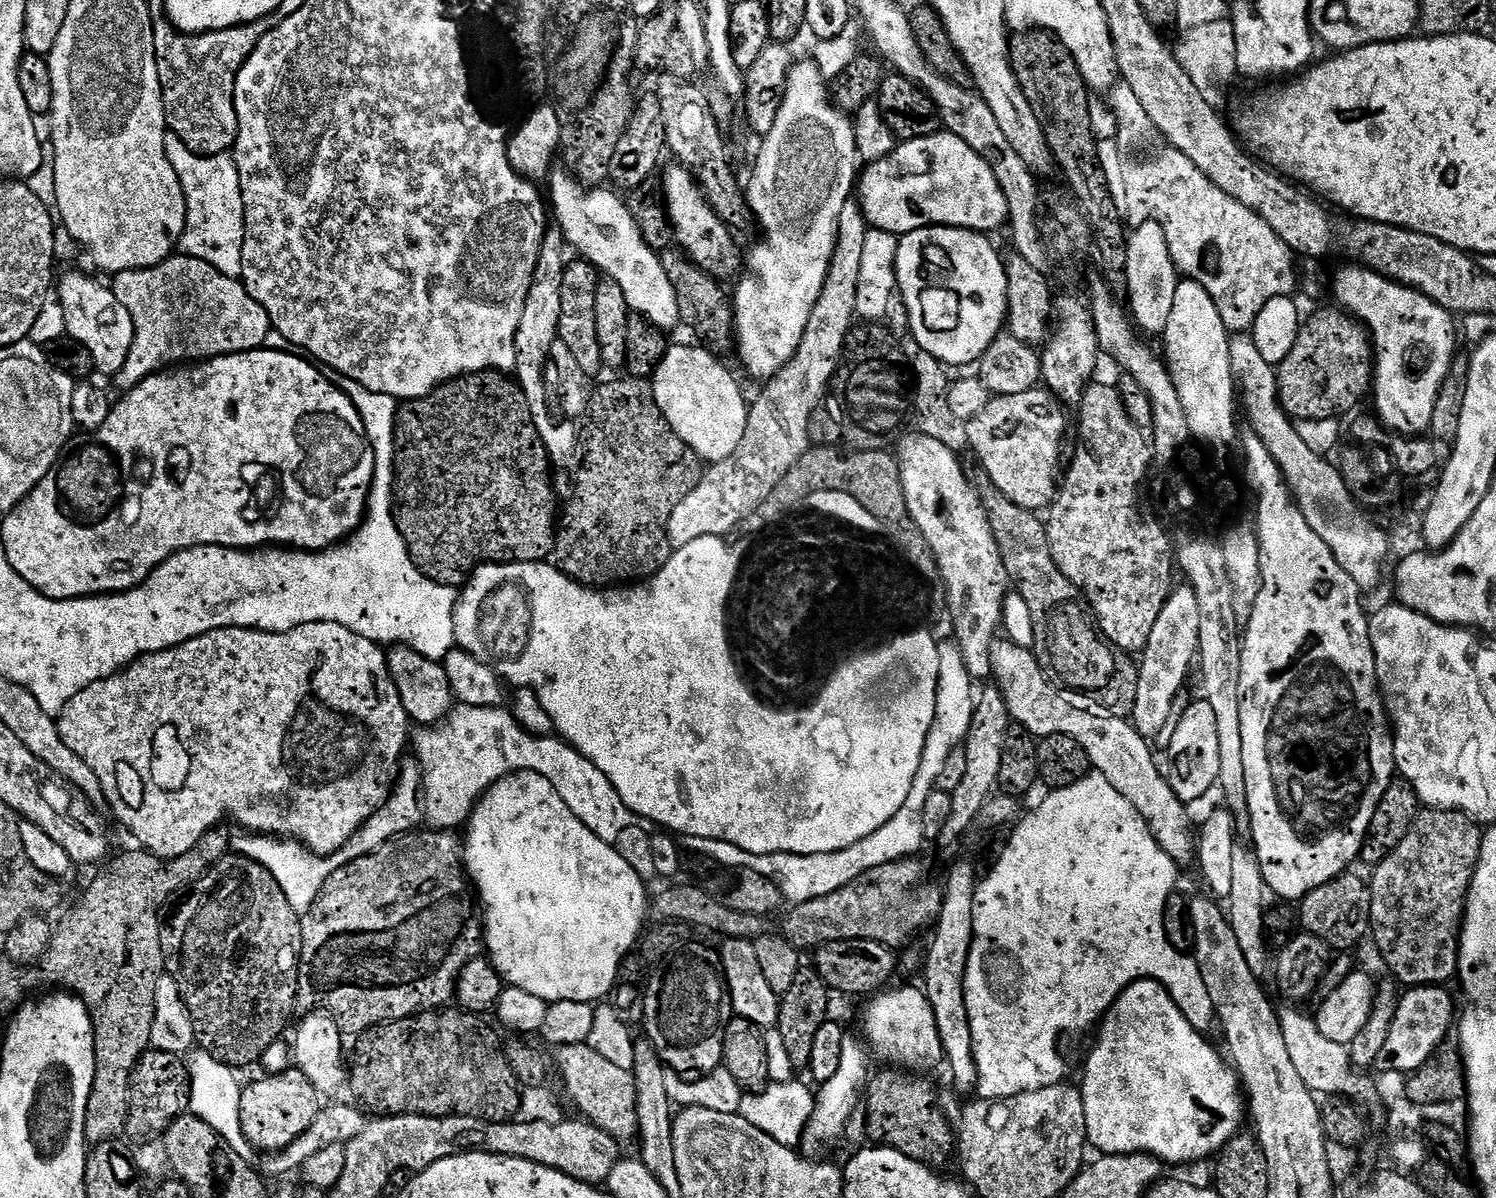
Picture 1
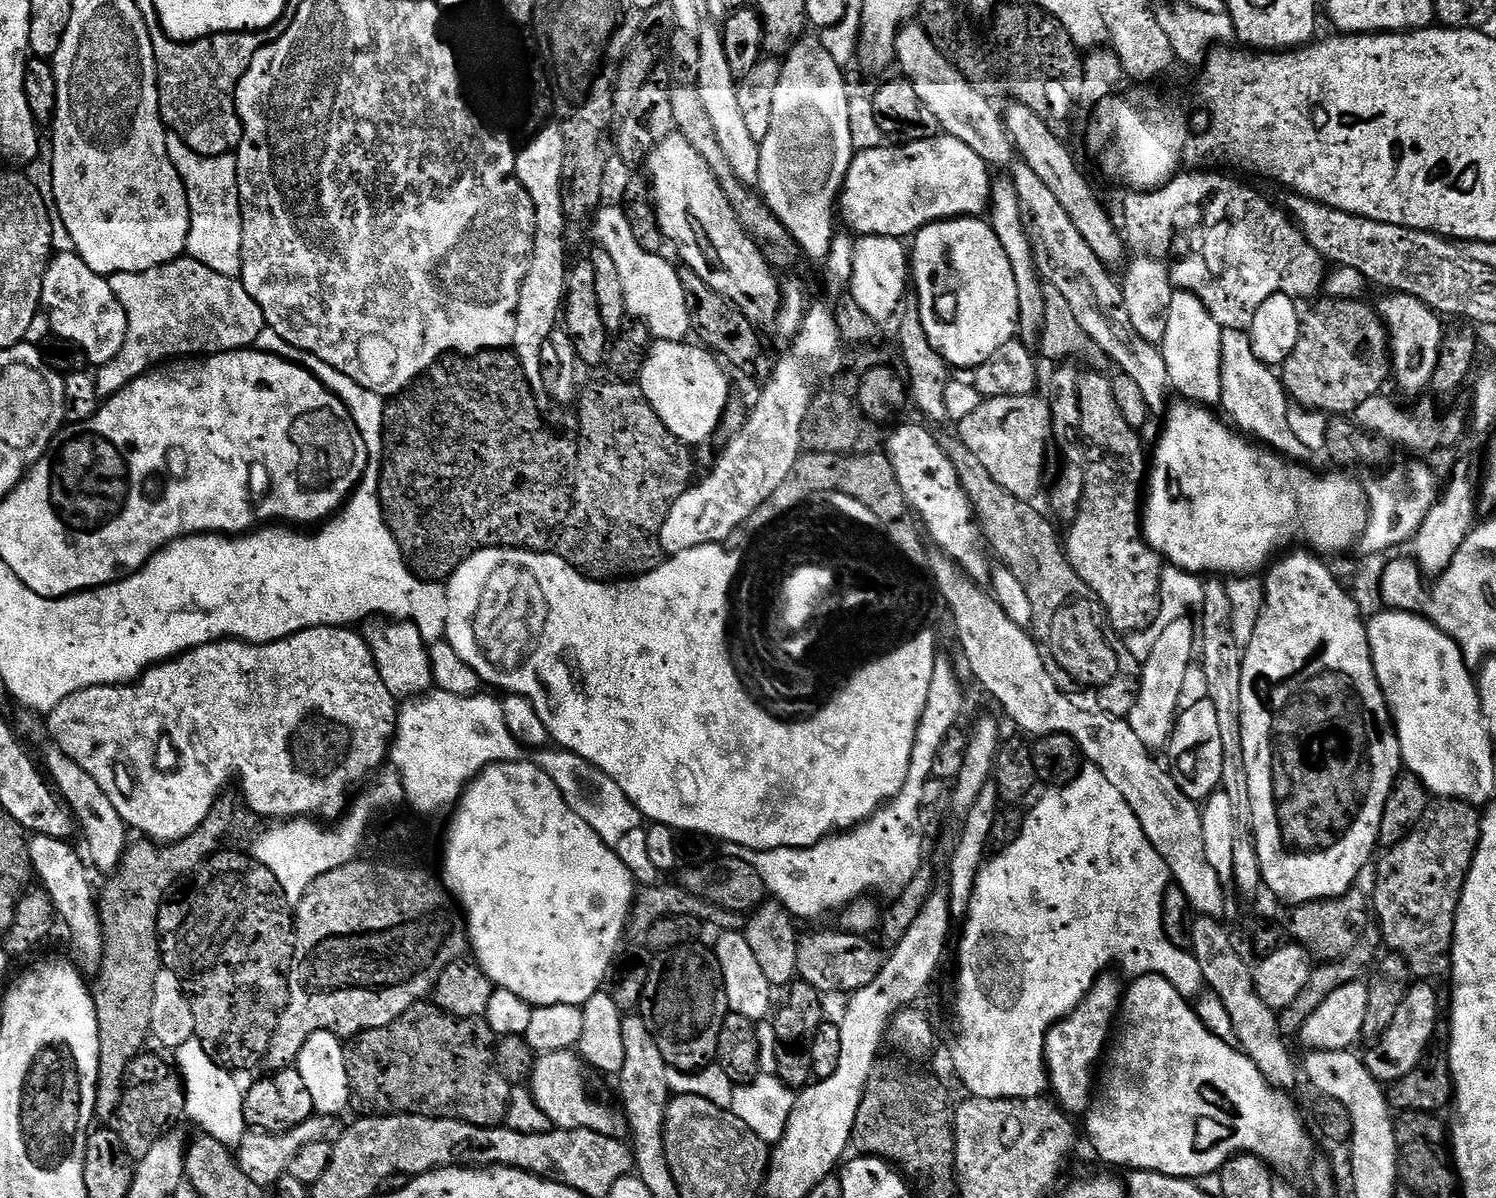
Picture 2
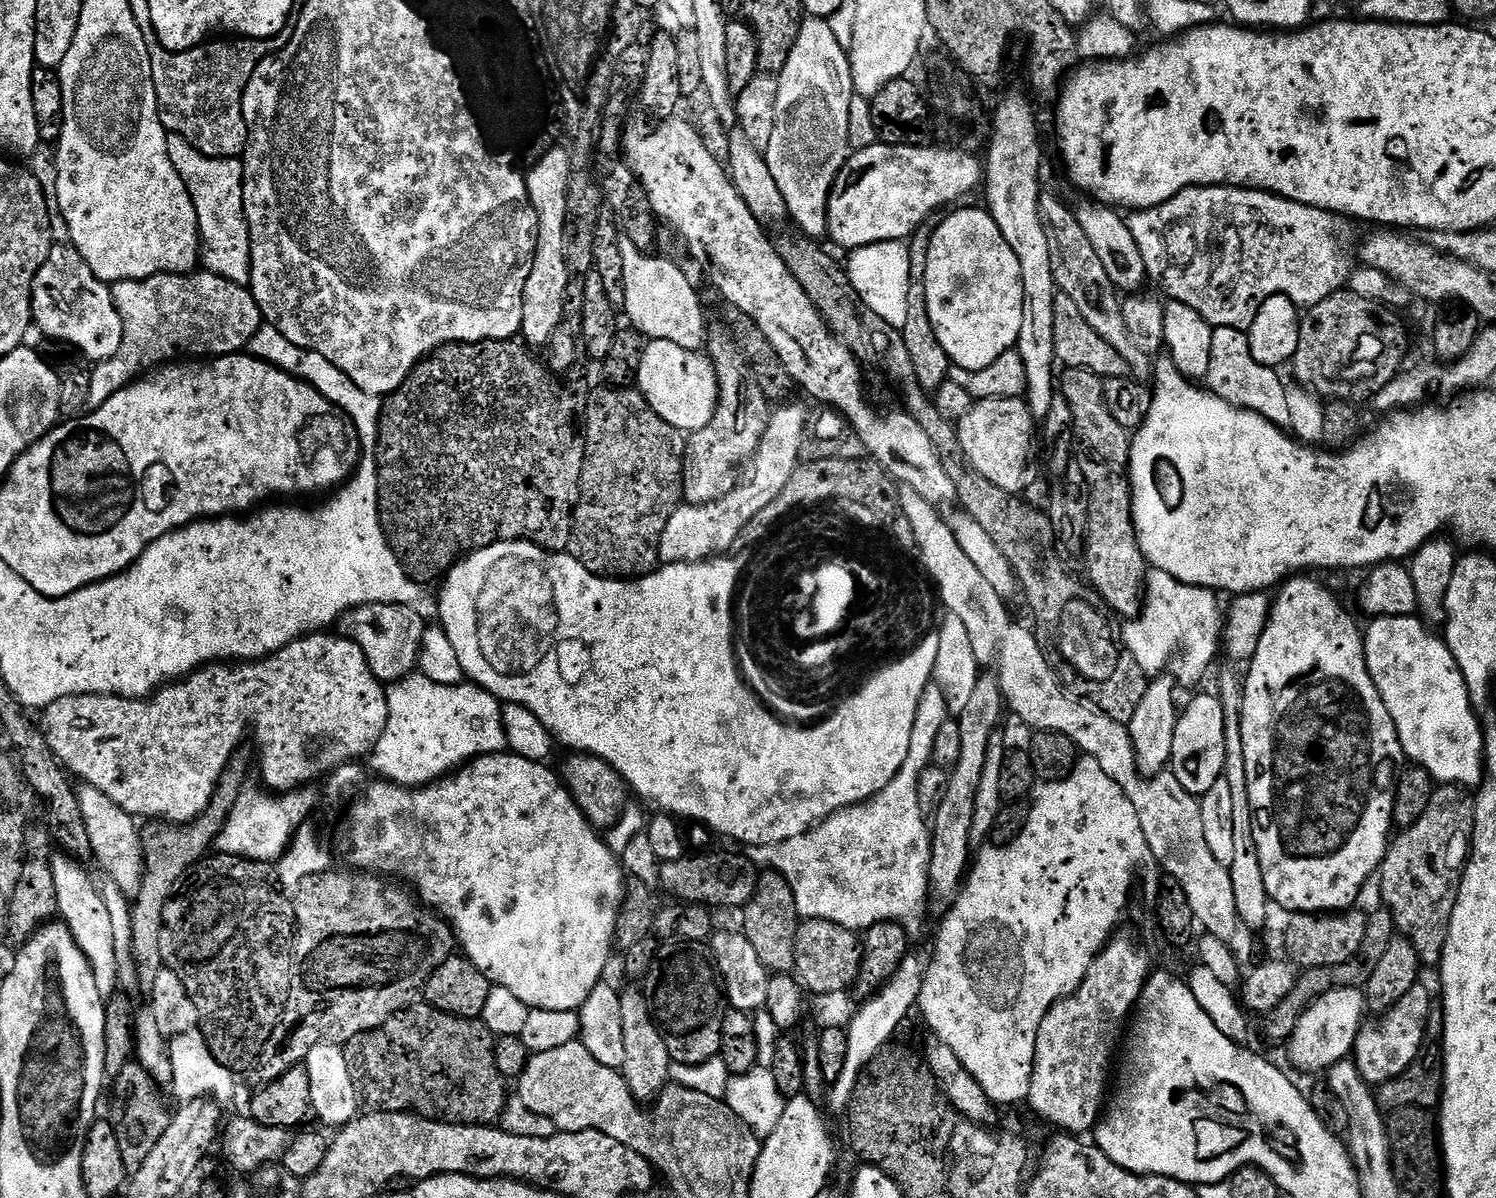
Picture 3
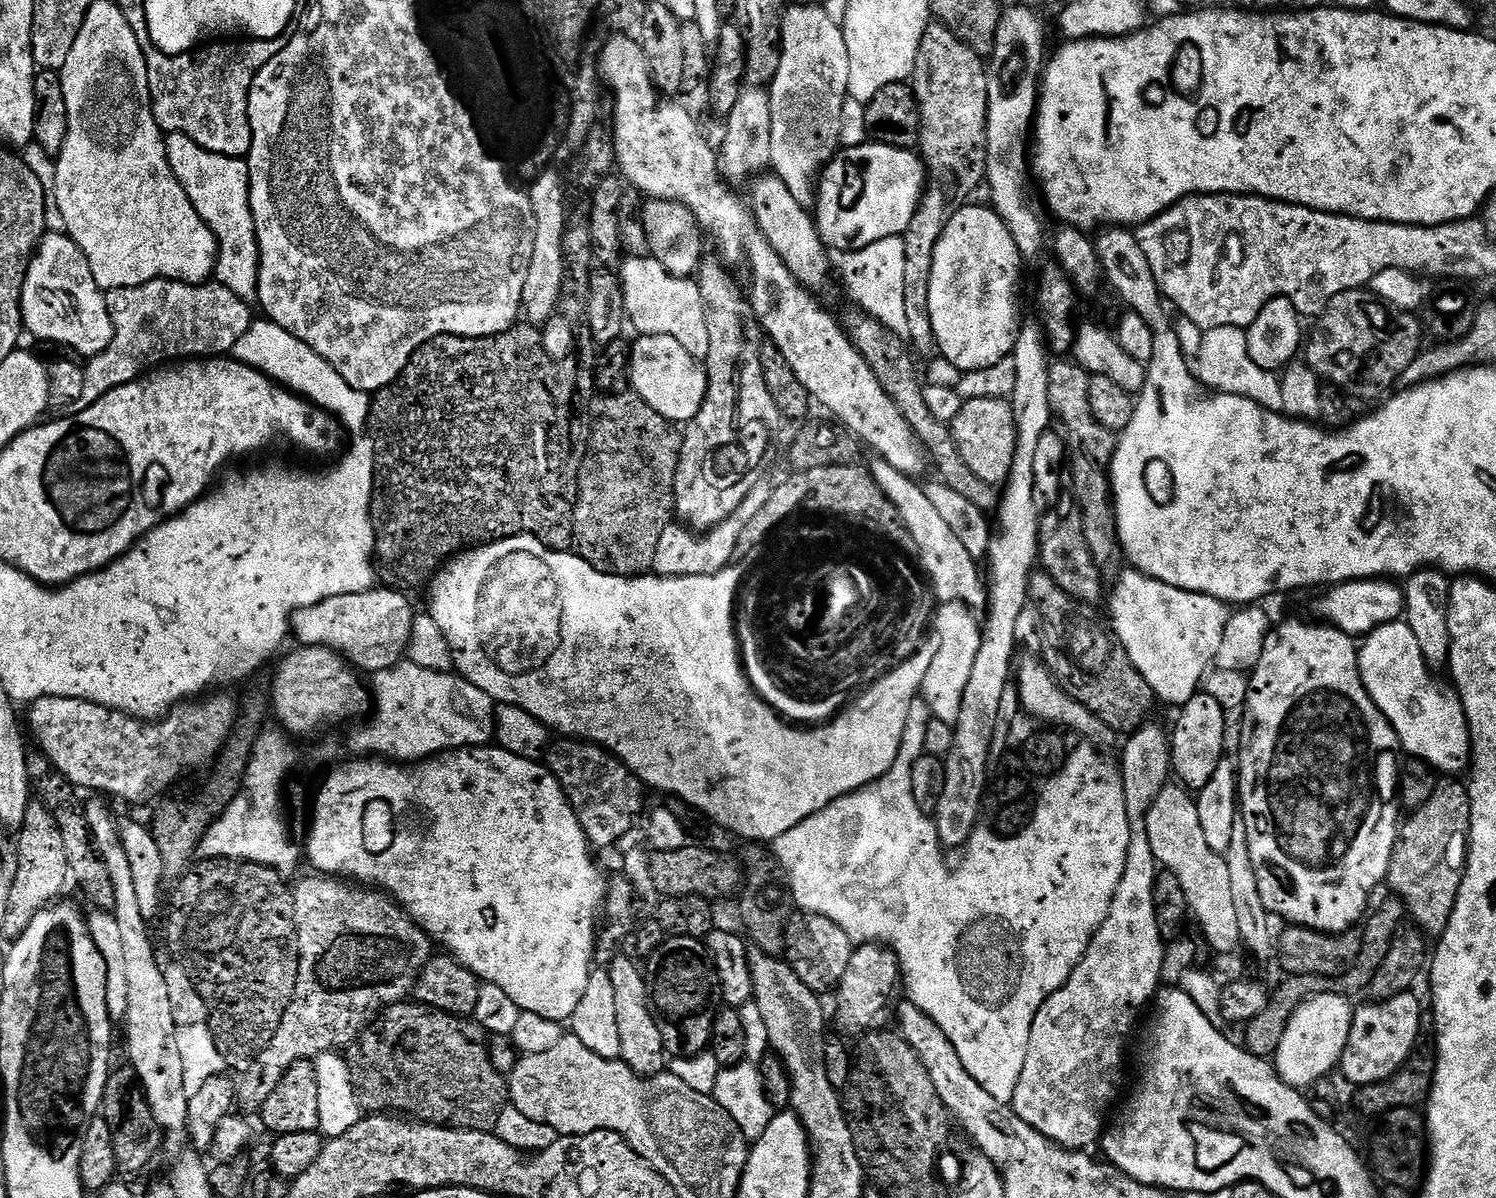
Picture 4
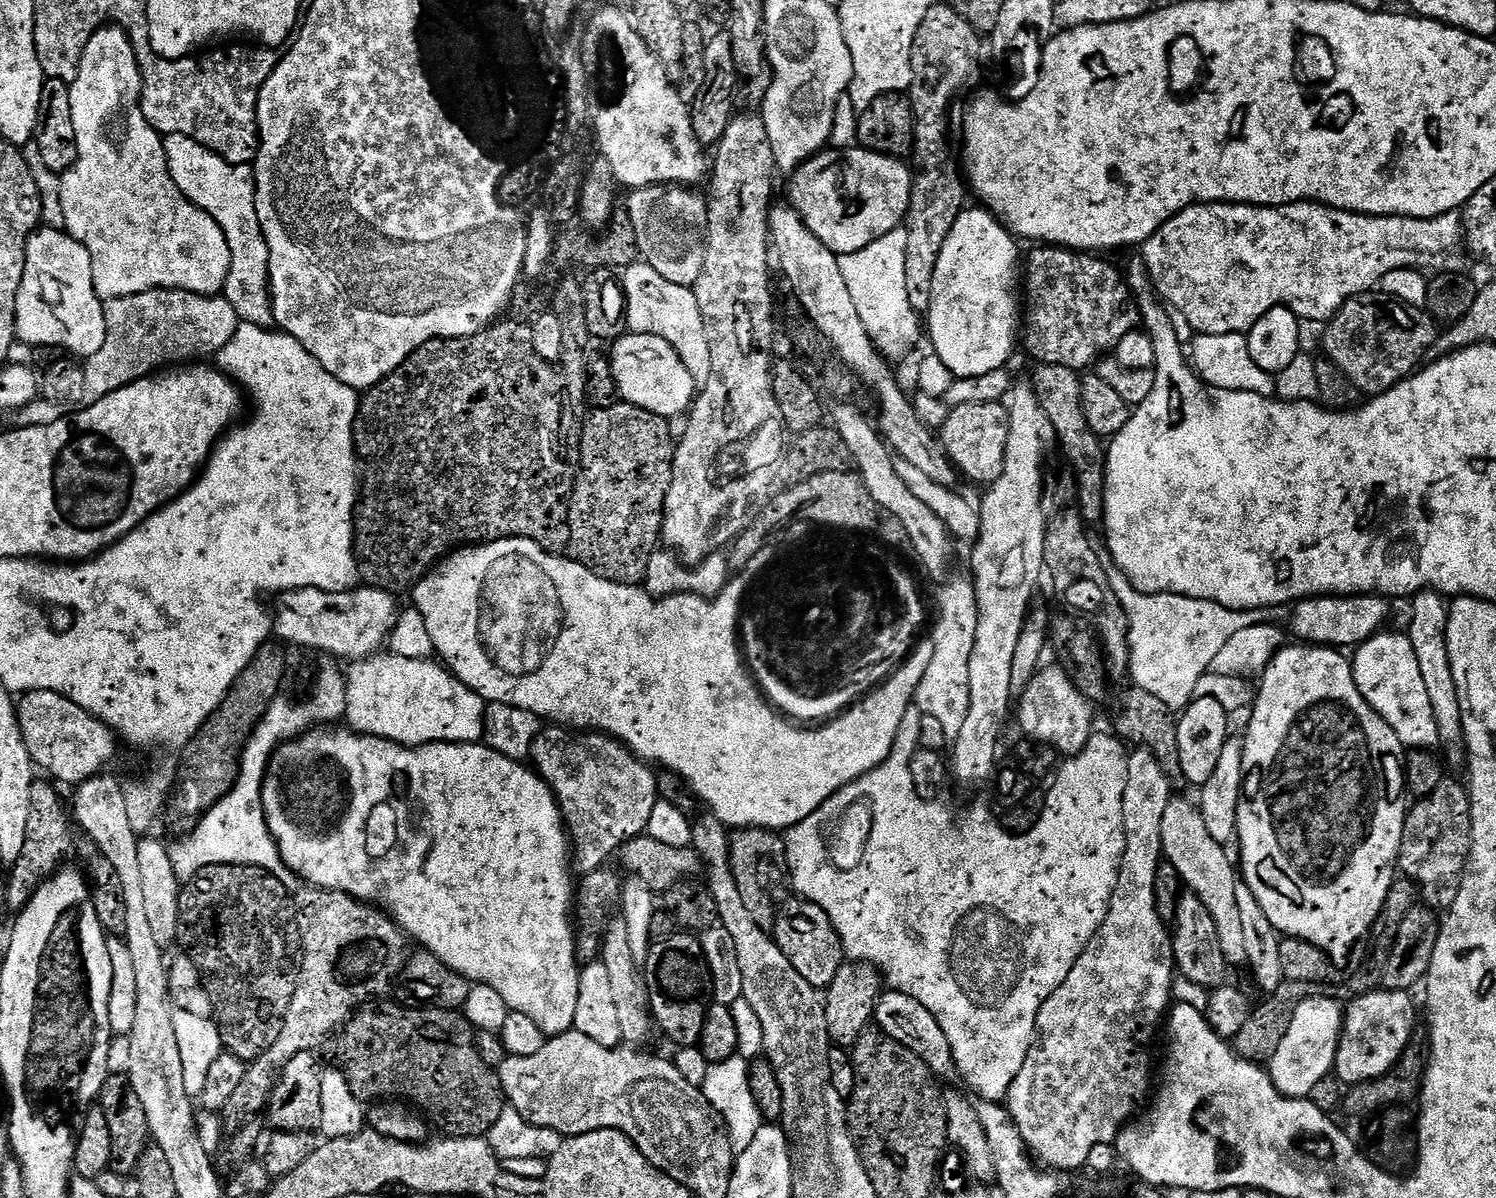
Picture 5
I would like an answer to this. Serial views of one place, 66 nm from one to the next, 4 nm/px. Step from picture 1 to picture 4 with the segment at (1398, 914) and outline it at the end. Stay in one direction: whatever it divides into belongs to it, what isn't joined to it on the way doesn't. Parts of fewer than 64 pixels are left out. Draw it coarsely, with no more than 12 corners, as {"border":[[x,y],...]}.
{"border":[[1439,781],[1398,828],[1387,887],[1425,937],[1468,862],[1467,783]]}

